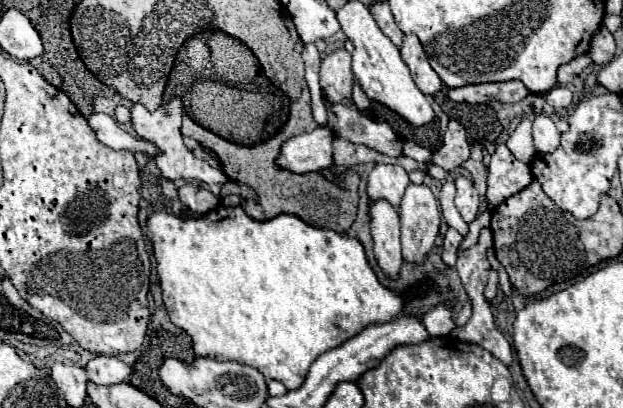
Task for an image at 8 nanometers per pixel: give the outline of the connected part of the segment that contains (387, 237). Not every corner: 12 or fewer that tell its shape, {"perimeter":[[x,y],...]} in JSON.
{"perimeter":[[387,200],[369,204],[379,266],[397,278],[403,262],[399,212]]}

